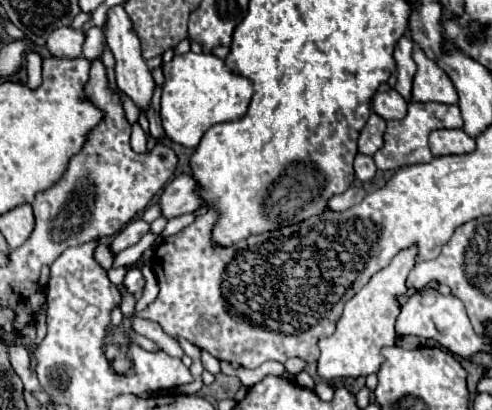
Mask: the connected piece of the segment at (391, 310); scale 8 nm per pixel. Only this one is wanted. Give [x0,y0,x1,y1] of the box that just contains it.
[317,245,417,381]

